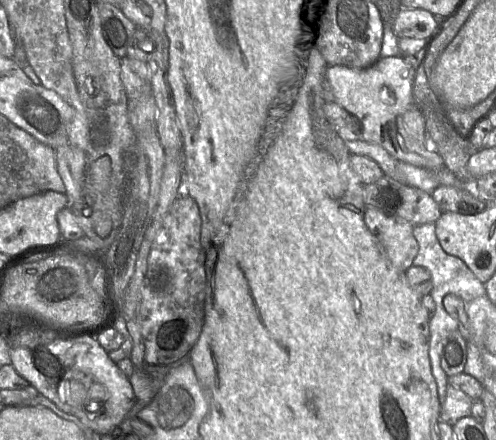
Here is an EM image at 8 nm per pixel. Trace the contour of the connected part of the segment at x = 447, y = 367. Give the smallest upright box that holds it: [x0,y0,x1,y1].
[440,332,467,376]

